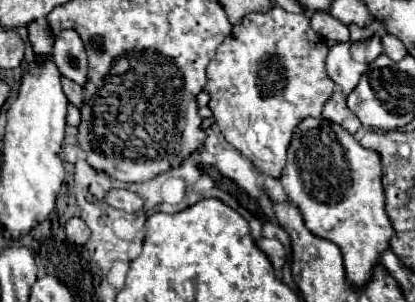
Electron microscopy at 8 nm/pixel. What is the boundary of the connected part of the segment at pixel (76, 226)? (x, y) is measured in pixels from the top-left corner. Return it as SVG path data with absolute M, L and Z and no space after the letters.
M73 217L67 221L67 227L65 227L65 235L71 243L75 245L85 245L89 241L89 227L79 219L79 217Z

